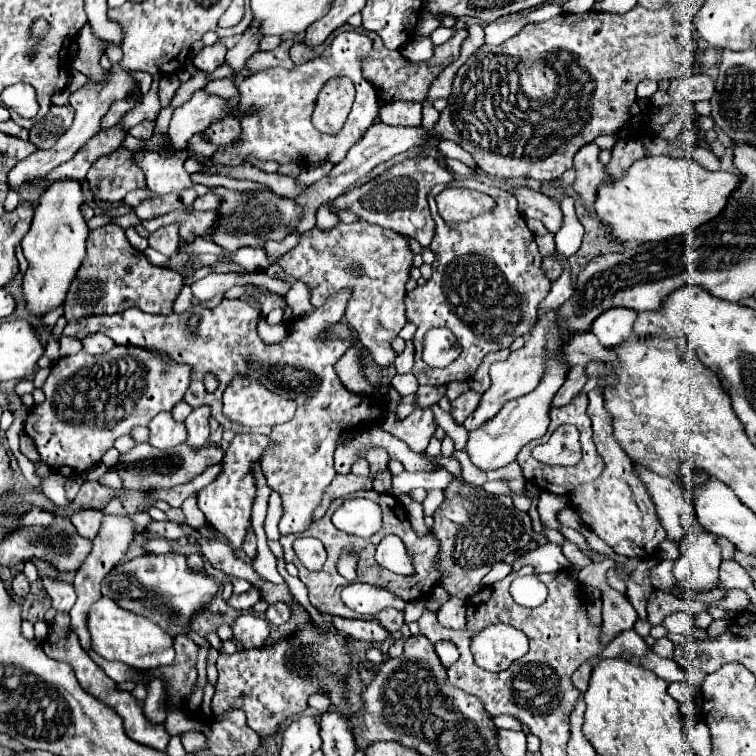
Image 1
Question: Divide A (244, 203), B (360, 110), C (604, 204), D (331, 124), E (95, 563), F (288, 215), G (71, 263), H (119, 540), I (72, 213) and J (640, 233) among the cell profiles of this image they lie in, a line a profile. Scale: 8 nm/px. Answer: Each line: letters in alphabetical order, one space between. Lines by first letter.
A F
B
C J
D
E H
G I

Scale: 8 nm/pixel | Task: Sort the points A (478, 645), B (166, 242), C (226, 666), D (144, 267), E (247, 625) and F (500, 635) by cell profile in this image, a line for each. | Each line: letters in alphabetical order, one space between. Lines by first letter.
A F
B
C
D
E

